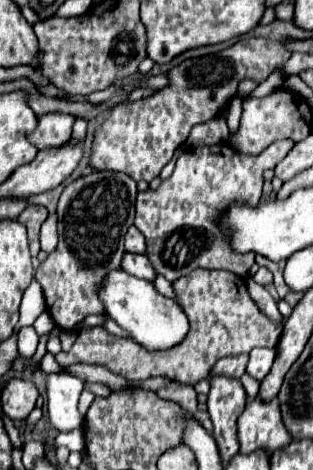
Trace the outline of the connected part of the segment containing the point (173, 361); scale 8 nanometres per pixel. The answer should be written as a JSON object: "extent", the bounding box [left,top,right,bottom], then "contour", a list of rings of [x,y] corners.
{"extent":[55,271,283,385],"contour":[[[191,271],[189,275],[177,279],[173,287],[177,293],[177,303],[191,323],[189,335],[177,347],[149,353],[143,347],[137,347],[133,339],[119,339],[109,335],[103,327],[85,327],[77,333],[77,339],[67,353],[55,355],[57,363],[61,367],[73,363],[101,363],[113,373],[131,381],[167,377],[181,385],[195,385],[197,381],[209,377],[213,365],[221,357],[249,353],[255,347],[277,345],[283,327],[257,309],[247,293],[245,281],[237,279],[237,275],[229,275],[229,271]]]}

